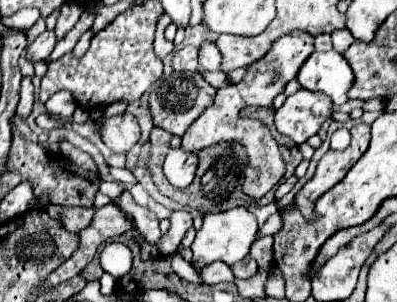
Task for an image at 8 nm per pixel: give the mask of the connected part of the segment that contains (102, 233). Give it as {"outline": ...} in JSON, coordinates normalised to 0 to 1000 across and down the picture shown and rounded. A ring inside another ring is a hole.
{"outline":[[[270,675],[259,689],[244,689],[229,742],[194,775],[199,781],[199,821],[179,841],[174,861],[164,861],[118,921],[118,940],[144,947],[149,934],[194,914],[234,861],[234,848],[244,841],[254,808],[264,808],[275,788],[305,781],[320,762],[335,762],[335,748],[330,748],[330,728],[315,722],[315,709],[300,682]]]}

